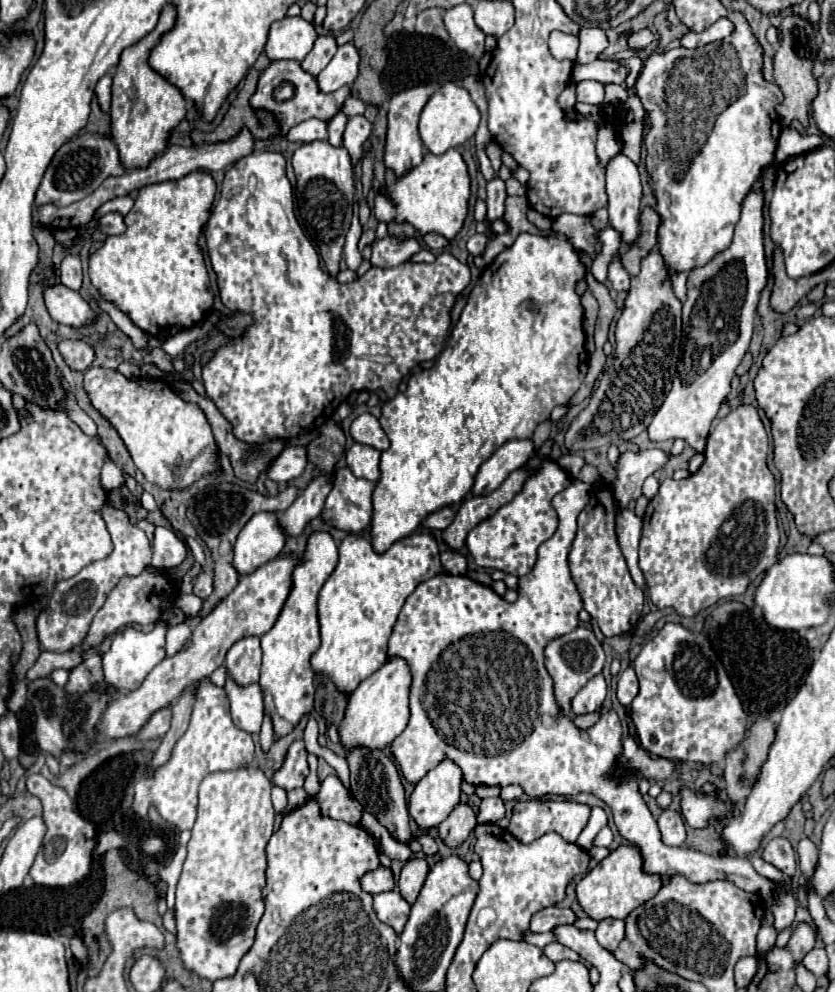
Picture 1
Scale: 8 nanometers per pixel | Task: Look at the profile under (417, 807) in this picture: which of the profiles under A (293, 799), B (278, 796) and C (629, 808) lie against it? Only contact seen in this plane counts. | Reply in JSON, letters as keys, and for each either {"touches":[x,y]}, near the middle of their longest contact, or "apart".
{"A":"apart","B":"apart","C":{"touches":[438,764]}}

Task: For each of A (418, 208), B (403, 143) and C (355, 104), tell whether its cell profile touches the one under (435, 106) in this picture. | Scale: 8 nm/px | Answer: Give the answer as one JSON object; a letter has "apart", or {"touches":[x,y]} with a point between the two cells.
{"A":{"touches":[441,153]},"B":{"touches":[419,117]},"C":"apart"}

